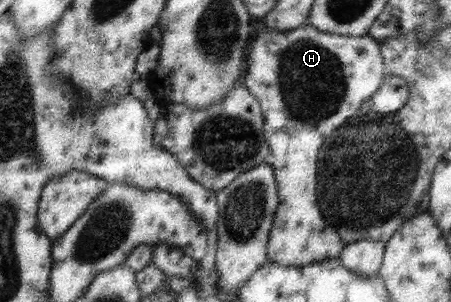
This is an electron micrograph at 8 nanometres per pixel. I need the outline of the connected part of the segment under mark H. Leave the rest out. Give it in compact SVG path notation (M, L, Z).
M306 23L296 29L269 29L265 27L251 40L244 62L242 85L259 101L263 111L263 136L274 168L279 204L269 231L268 260L278 266L306 267L307 265L339 257L346 245L336 230L327 224L317 201L318 153L328 137L346 120L360 113L364 101L378 91L388 71L384 66L380 42L370 36L336 35L318 31Z

